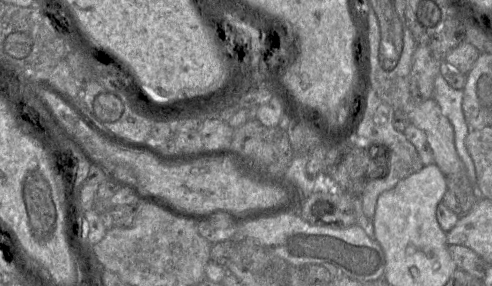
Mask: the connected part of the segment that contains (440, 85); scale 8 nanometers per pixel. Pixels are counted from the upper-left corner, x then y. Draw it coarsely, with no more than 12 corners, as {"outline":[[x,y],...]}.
{"outline":[[440,73],[433,99],[453,126],[457,154],[476,187],[476,169],[465,145],[469,129],[463,90]]}

